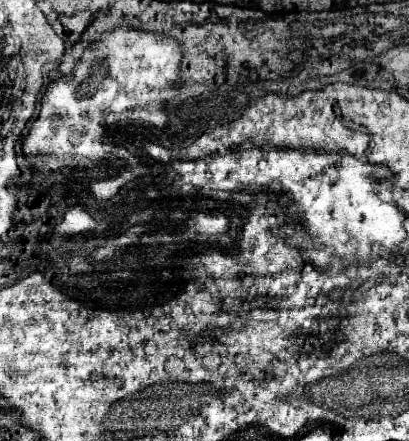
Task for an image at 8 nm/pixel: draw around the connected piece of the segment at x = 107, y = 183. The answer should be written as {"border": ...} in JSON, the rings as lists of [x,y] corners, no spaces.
{"border":[[[110,177],[110,179],[102,179],[102,181],[92,181],[92,183],[90,183],[90,189],[88,189],[90,197],[96,199],[96,201],[106,201],[106,199],[114,197],[114,195],[120,191],[120,187],[124,185],[122,179],[120,179],[120,181],[116,181],[116,179],[120,179],[120,177]]]}

